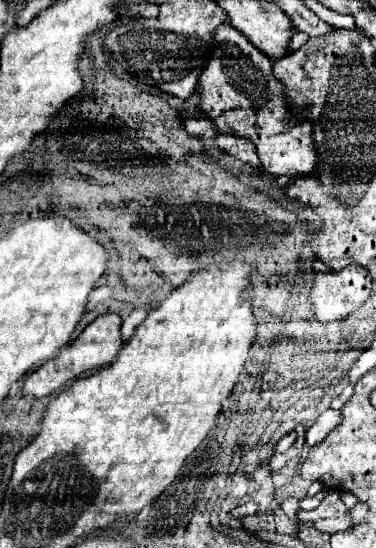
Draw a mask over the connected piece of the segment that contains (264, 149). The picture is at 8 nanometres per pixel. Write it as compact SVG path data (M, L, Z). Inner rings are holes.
M229 23L213 31L215 51L205 65L197 91L201 95L201 111L211 119L219 133L233 133L251 139L257 147L261 167L273 177L297 177L315 171L313 125L299 123L291 117L283 97L283 87L271 75L271 59L255 49L245 35L239 35Z

